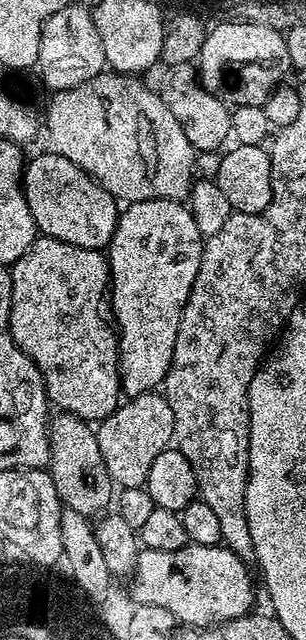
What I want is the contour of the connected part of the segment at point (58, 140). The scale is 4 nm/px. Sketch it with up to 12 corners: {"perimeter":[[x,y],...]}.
{"perimeter":[[158,90],[56,91],[45,135],[124,204],[186,200],[197,152]]}

